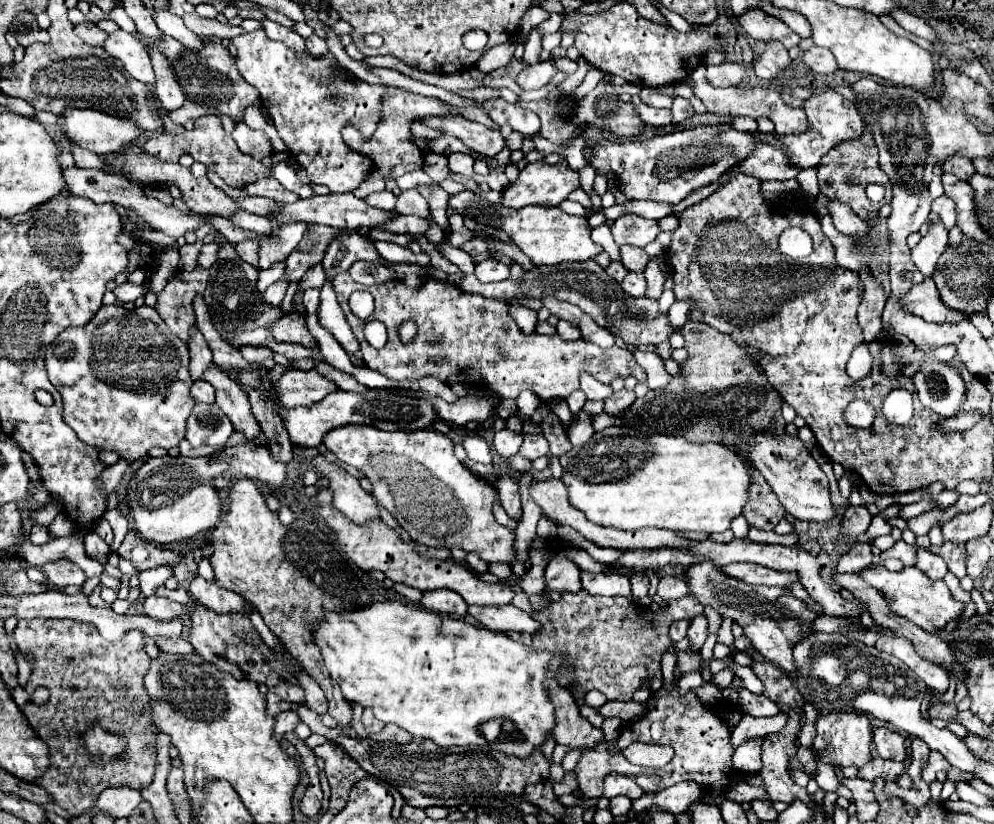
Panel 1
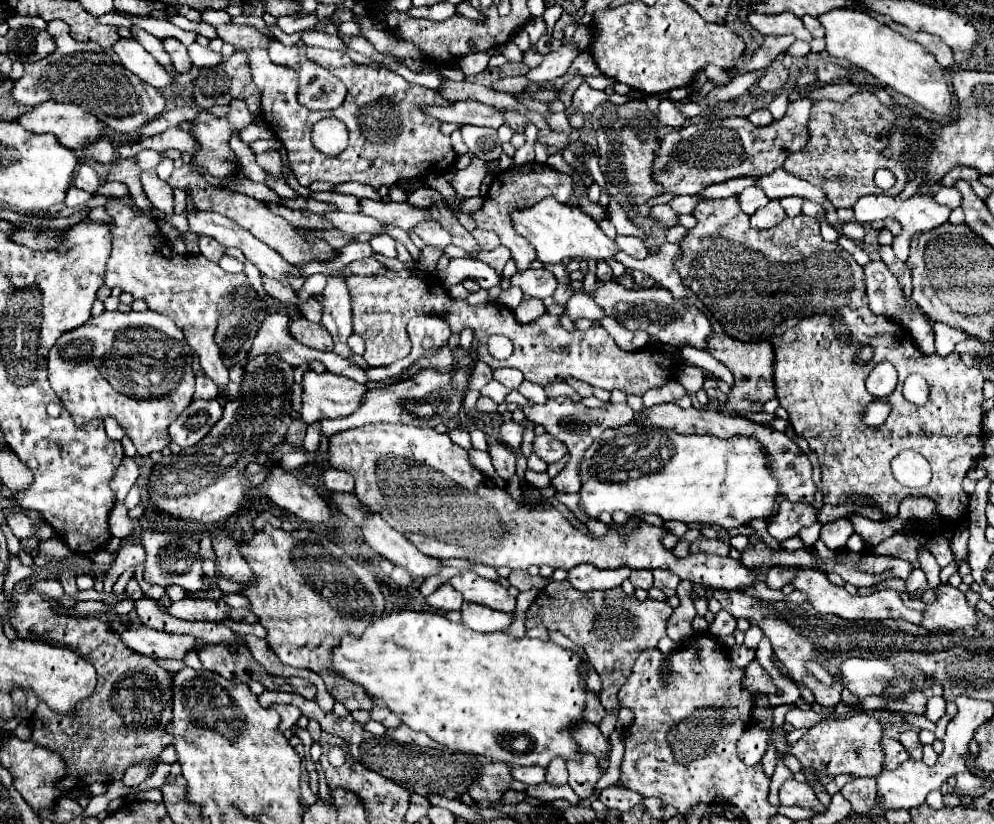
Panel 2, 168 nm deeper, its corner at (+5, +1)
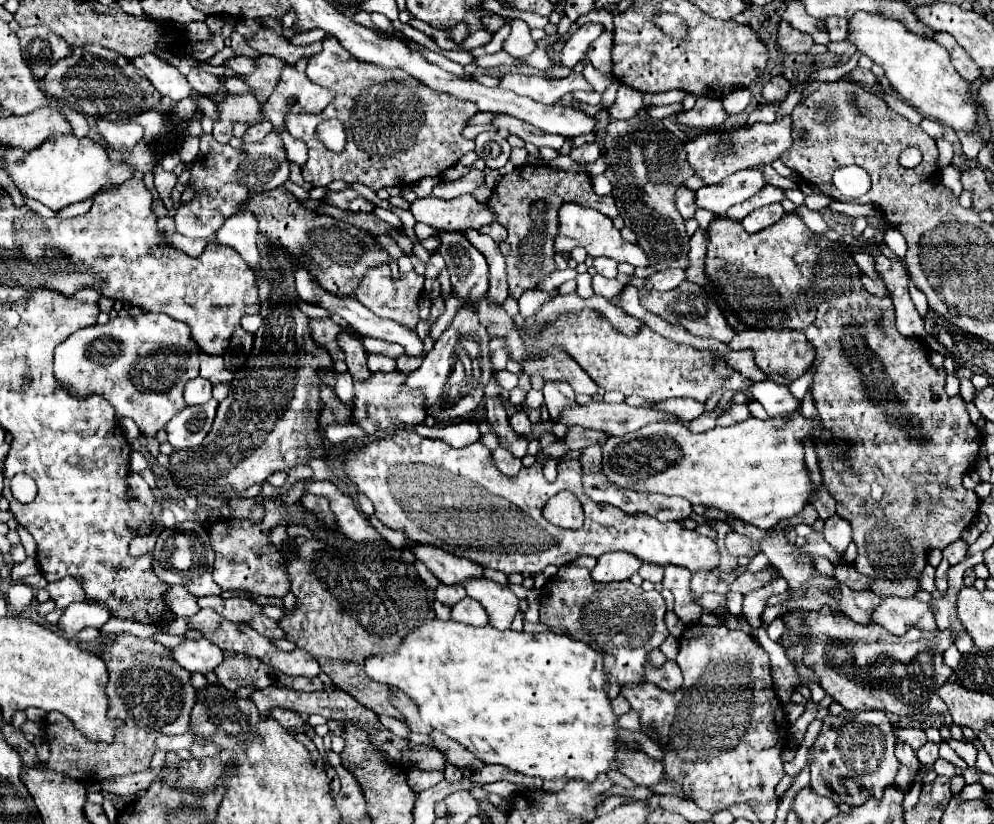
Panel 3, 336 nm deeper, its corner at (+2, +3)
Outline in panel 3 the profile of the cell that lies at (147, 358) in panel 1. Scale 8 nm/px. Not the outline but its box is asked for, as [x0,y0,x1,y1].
[55,313,199,439]

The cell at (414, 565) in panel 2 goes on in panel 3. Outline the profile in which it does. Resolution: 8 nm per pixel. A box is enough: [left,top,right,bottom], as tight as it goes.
[403,543,483,585]

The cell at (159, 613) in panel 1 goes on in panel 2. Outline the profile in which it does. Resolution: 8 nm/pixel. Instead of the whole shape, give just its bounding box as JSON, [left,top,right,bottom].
[170,597,230,623]

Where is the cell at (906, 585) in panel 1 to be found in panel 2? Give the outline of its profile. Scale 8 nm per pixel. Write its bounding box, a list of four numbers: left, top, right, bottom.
[922,585,978,631]

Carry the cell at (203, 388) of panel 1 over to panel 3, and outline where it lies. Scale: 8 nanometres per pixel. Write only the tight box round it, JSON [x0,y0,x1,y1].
[185,377,211,405]

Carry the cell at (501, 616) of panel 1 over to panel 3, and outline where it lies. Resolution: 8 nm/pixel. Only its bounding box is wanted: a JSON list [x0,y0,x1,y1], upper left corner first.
[451,597,489,627]

